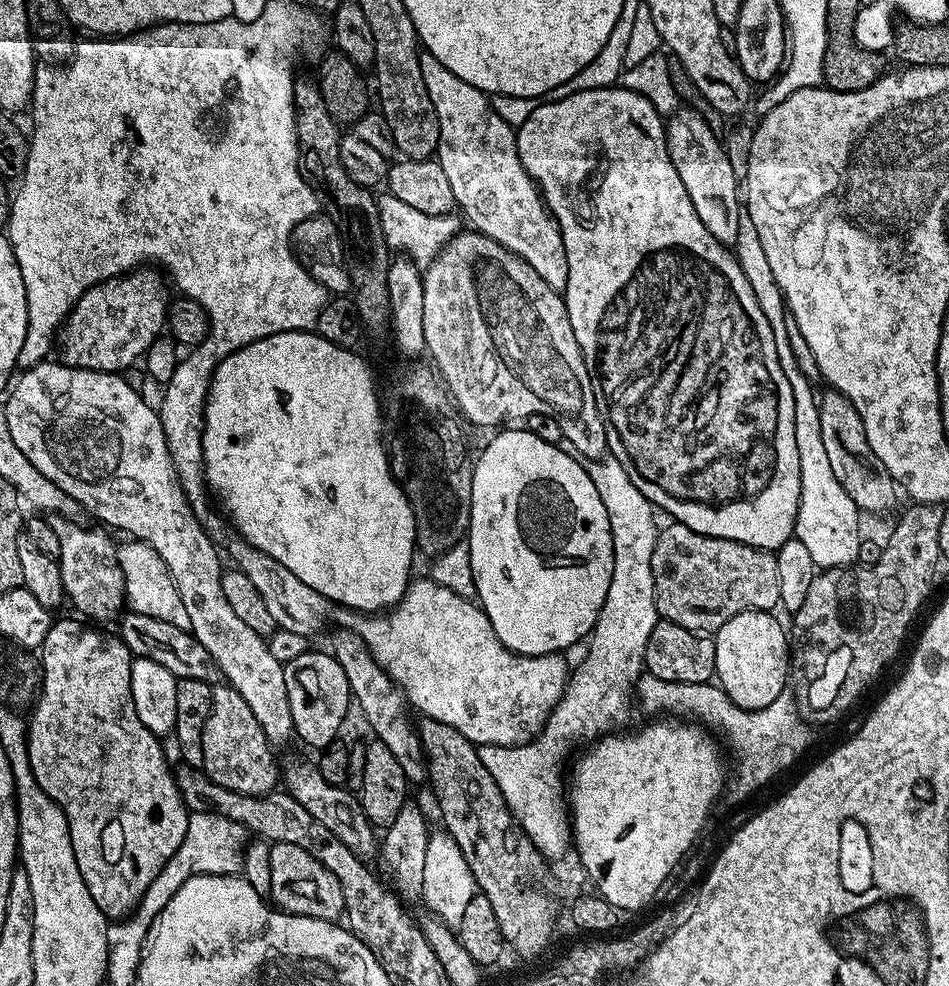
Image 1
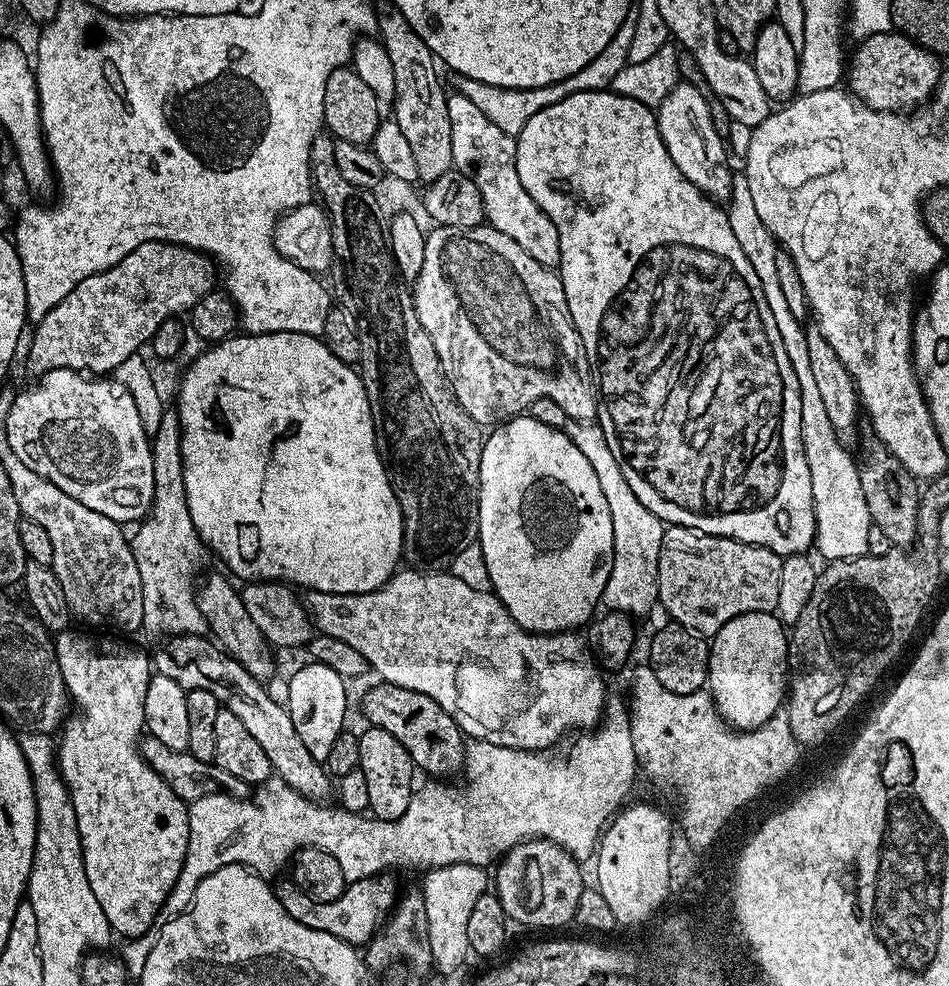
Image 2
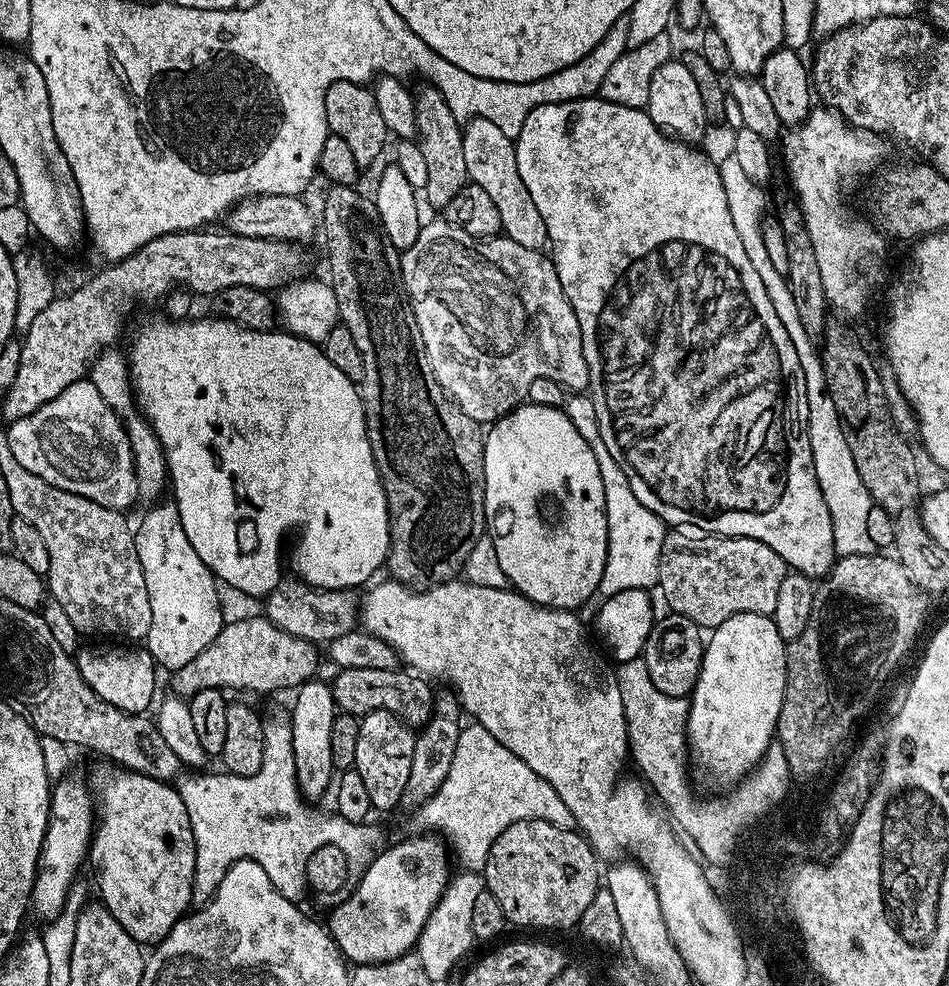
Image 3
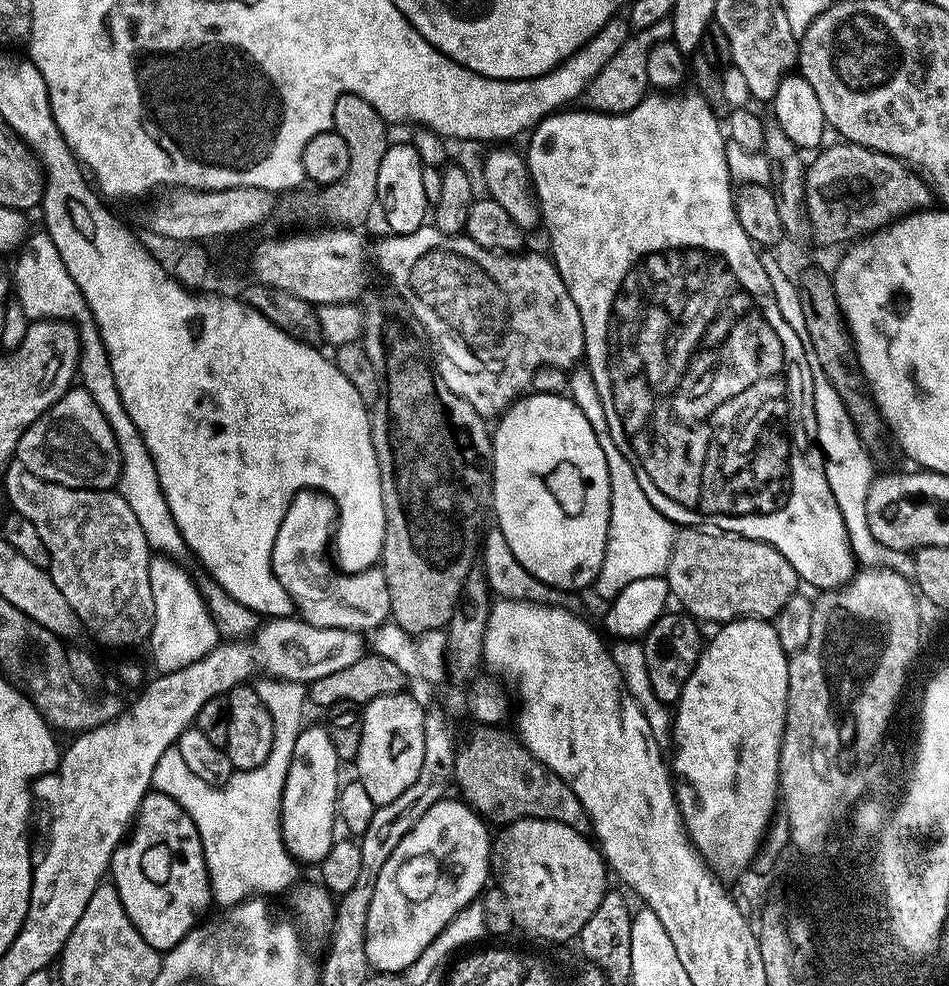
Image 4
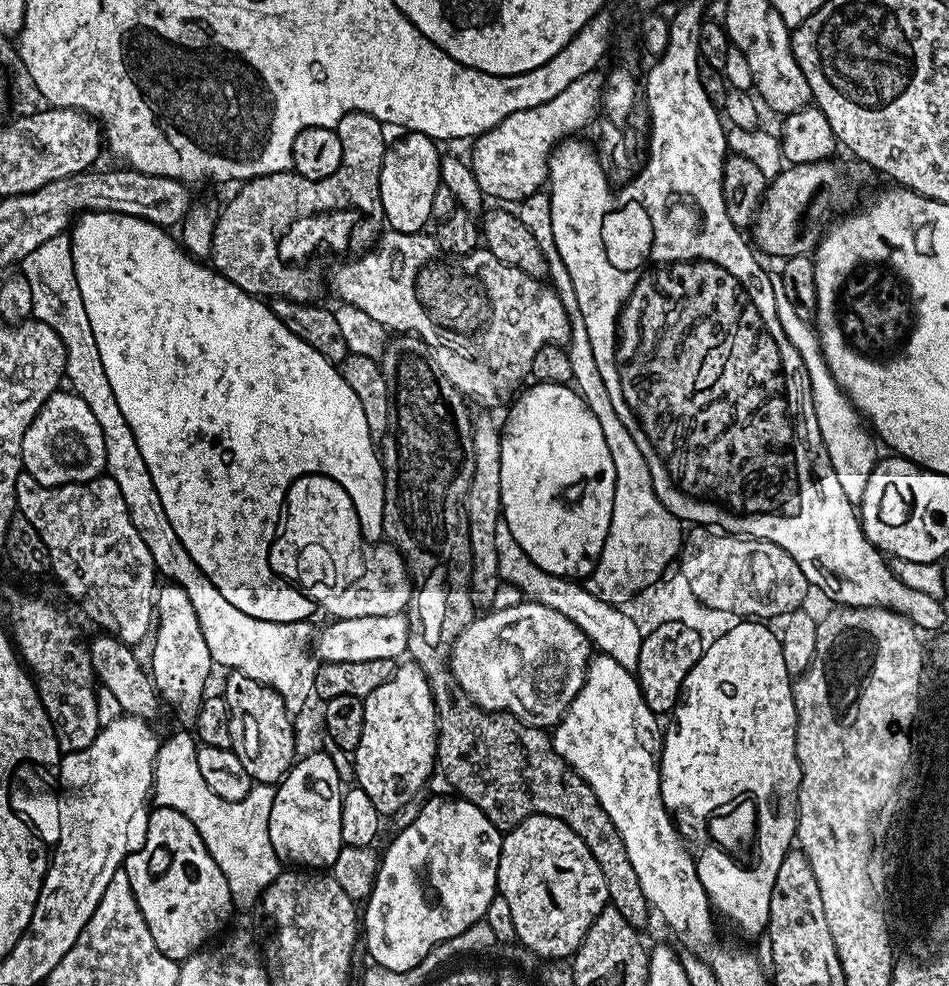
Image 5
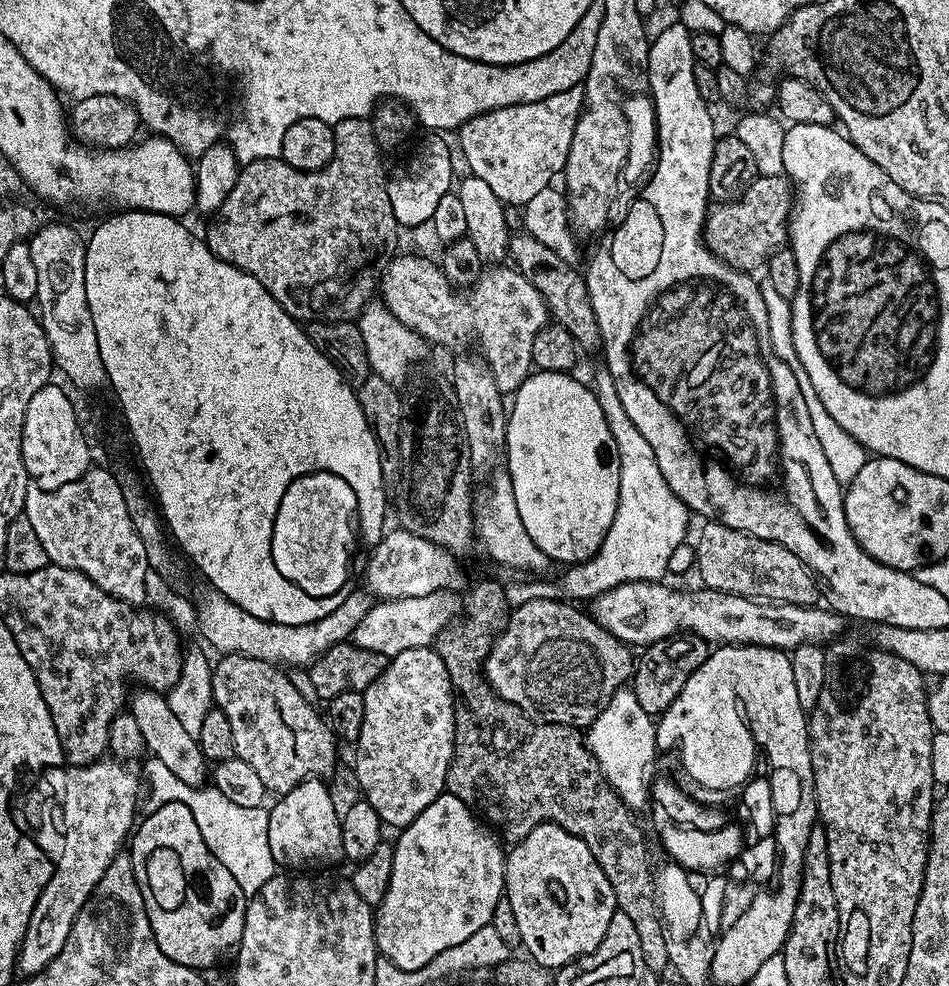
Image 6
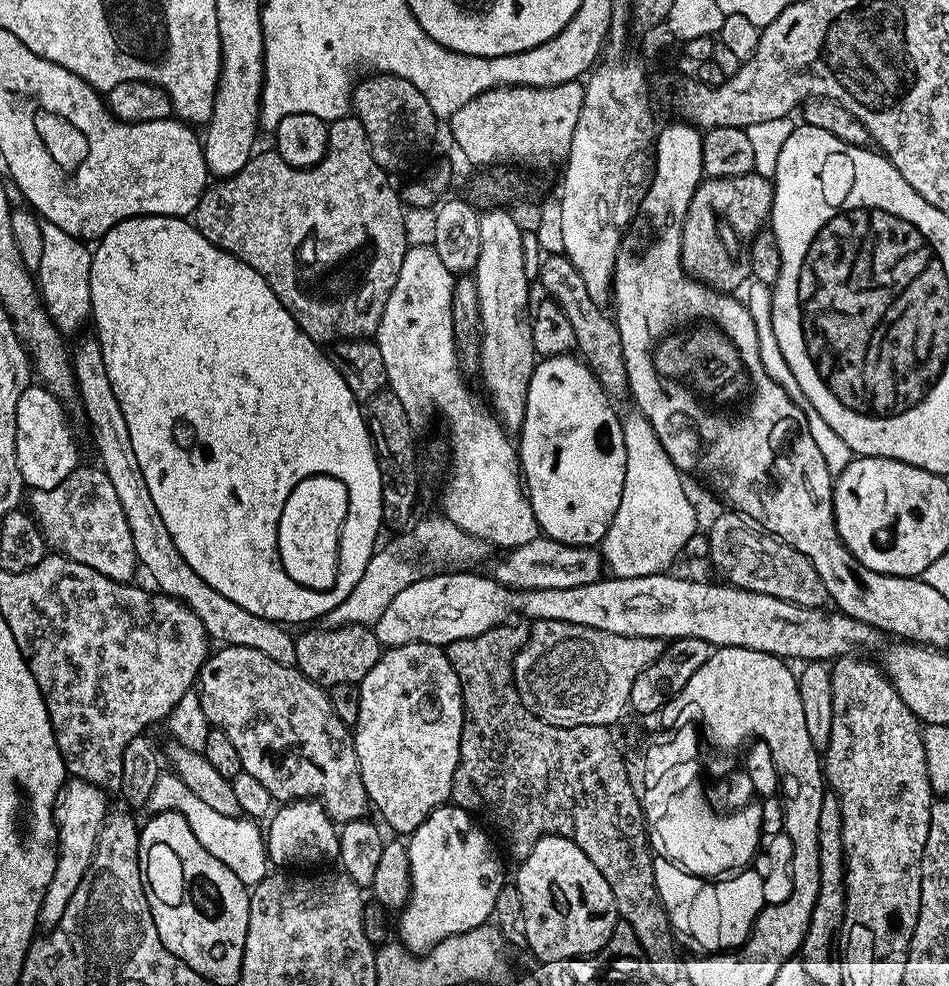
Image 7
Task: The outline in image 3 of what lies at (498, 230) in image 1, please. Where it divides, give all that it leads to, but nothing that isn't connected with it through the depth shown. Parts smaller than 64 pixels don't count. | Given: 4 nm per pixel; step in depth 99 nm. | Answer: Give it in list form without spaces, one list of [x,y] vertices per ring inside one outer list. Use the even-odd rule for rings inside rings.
[[[481,116],[467,121],[462,131],[468,179],[486,190],[491,201],[498,206],[503,235],[518,242],[518,246],[543,249],[548,244],[546,222],[542,222],[542,214],[538,214],[538,206],[534,206],[534,198],[530,198],[530,190],[526,190],[522,174],[518,174],[513,137],[502,134],[502,130],[494,126],[494,122],[486,122],[486,118]]]

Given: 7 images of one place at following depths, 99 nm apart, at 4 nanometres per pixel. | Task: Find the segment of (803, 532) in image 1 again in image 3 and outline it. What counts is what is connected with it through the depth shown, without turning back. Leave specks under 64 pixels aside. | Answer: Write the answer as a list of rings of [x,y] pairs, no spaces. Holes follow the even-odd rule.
[[[728,154],[724,161],[722,159],[719,161],[718,167],[722,186],[726,189],[726,206],[730,210],[730,219],[734,221],[734,230],[738,230],[738,239],[746,249],[754,270],[758,270],[758,278],[762,278],[762,286],[766,286],[766,294],[770,294],[770,302],[774,302],[774,314],[778,314],[778,318],[786,326],[786,334],[790,334],[790,342],[794,342],[793,349],[798,350],[798,362],[804,371],[806,388],[812,388],[812,392],[827,392],[826,378],[820,380],[820,375],[824,373],[824,361],[823,359],[812,360],[812,355],[818,352],[818,348],[810,337],[804,340],[806,332],[800,332],[802,321],[798,316],[794,294],[789,288],[788,277],[773,267],[772,259],[769,259],[769,254],[765,249],[760,223],[766,218],[764,207],[768,204],[768,196],[760,189],[763,187],[757,181],[752,180],[750,174],[746,174],[746,169],[742,167],[742,162],[738,162],[736,155]],[[836,408],[808,412],[808,437],[818,486],[826,498],[826,510],[830,510],[837,557],[873,555],[878,544],[868,529],[868,515],[874,510],[874,505],[866,486],[862,486],[862,478],[858,478],[858,466],[854,466],[854,454],[850,454],[850,446],[846,446],[846,434]]]

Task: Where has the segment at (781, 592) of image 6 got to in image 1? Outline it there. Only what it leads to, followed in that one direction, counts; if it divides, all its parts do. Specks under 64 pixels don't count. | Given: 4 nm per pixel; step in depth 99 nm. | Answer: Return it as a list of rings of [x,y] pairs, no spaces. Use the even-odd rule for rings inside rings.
[[[685,524],[669,525],[659,529],[652,559],[656,611],[663,619],[708,634],[738,614],[772,610],[780,604],[778,562],[771,551],[703,536]]]

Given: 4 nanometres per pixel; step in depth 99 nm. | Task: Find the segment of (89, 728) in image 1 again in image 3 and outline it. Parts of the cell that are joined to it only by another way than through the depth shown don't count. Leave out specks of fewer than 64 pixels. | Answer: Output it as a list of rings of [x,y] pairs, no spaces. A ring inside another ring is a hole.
[[[119,643],[109,644],[112,644],[109,648],[81,647],[74,656],[77,670],[101,700],[118,706],[118,710],[129,714],[147,713],[157,699],[156,672],[158,673],[158,665],[156,661],[149,654],[147,647],[126,646],[130,648],[119,648],[116,645]],[[107,767],[96,772],[98,823],[90,845],[90,868],[92,864],[96,871],[96,884],[100,887],[98,900],[110,910],[130,938],[137,940],[141,946],[155,946],[166,939],[192,904],[196,843],[190,814],[186,814],[179,791],[171,783],[143,776],[140,772]]]

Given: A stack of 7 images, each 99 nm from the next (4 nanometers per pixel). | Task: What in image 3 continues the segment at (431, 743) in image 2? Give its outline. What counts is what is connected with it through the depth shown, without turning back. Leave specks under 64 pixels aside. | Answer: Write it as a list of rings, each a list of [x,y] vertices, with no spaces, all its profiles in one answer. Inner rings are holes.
[[[399,667],[392,670],[341,668],[336,674],[336,681],[331,681],[330,687],[334,702],[341,713],[363,718],[371,712],[386,710],[399,716],[409,726],[422,726],[432,716],[433,685],[419,674],[401,670]]]

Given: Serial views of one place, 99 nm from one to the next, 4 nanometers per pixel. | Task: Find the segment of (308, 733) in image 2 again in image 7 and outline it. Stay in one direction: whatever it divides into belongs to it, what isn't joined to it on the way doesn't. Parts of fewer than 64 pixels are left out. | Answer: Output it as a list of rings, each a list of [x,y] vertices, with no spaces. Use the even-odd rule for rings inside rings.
[[[319,799],[293,800],[277,807],[266,824],[268,859],[280,870],[312,870],[339,861],[340,837],[337,825]]]

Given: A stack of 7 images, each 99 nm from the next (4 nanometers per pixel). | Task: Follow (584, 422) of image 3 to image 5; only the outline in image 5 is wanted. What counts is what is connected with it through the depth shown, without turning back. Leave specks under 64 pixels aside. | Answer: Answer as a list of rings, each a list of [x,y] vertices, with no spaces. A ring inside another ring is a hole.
[[[579,314],[571,317],[572,335],[566,345],[570,354],[570,366],[574,370],[574,387],[581,398],[594,410],[598,426],[602,426],[602,438],[610,446],[610,458],[614,458],[614,510],[610,518],[610,530],[602,546],[602,554],[592,573],[583,581],[587,592],[602,602],[619,606],[622,602],[638,594],[644,587],[656,584],[666,566],[677,559],[682,547],[682,521],[654,494],[650,470],[638,442],[630,438],[630,430],[622,426],[614,405],[610,402],[610,393],[598,374],[598,361],[594,358],[594,349],[590,347],[590,334],[586,334],[586,322]]]

